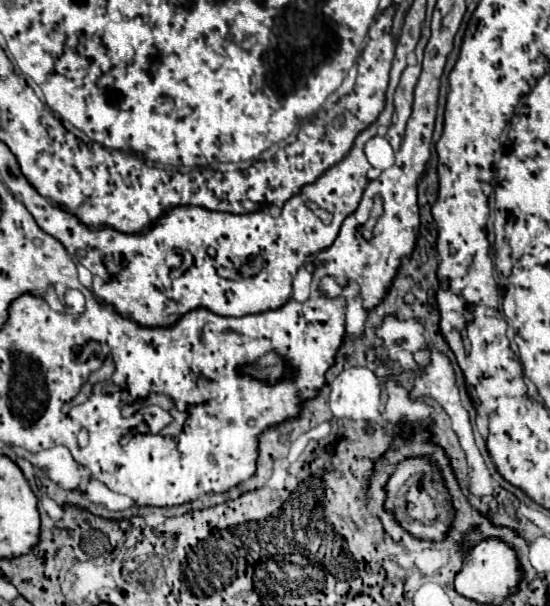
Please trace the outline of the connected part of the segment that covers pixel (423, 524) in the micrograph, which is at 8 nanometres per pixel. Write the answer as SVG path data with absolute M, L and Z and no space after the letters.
M408 459L396 467L392 473L392 479L386 485L388 499L386 507L390 507L396 515L398 521L416 537L424 539L442 539L450 521L452 521L452 507L450 507L450 497L440 487L440 477L438 471L424 459Z

